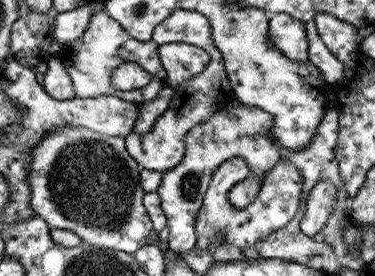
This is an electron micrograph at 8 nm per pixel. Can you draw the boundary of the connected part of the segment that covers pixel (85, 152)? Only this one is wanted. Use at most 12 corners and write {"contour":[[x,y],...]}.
{"contour":[[85,126],[32,148],[31,208],[133,254],[155,226],[125,136]]}

